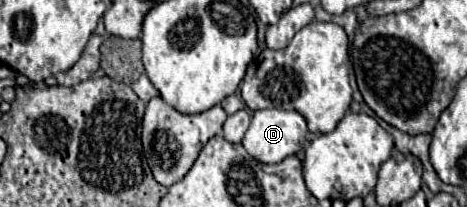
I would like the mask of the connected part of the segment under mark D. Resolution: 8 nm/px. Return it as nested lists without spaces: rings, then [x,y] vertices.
[[[257,110],[251,118],[251,126],[245,132],[243,146],[251,158],[261,164],[277,164],[283,158],[297,154],[307,142],[307,124],[299,112],[285,112],[285,110]]]

